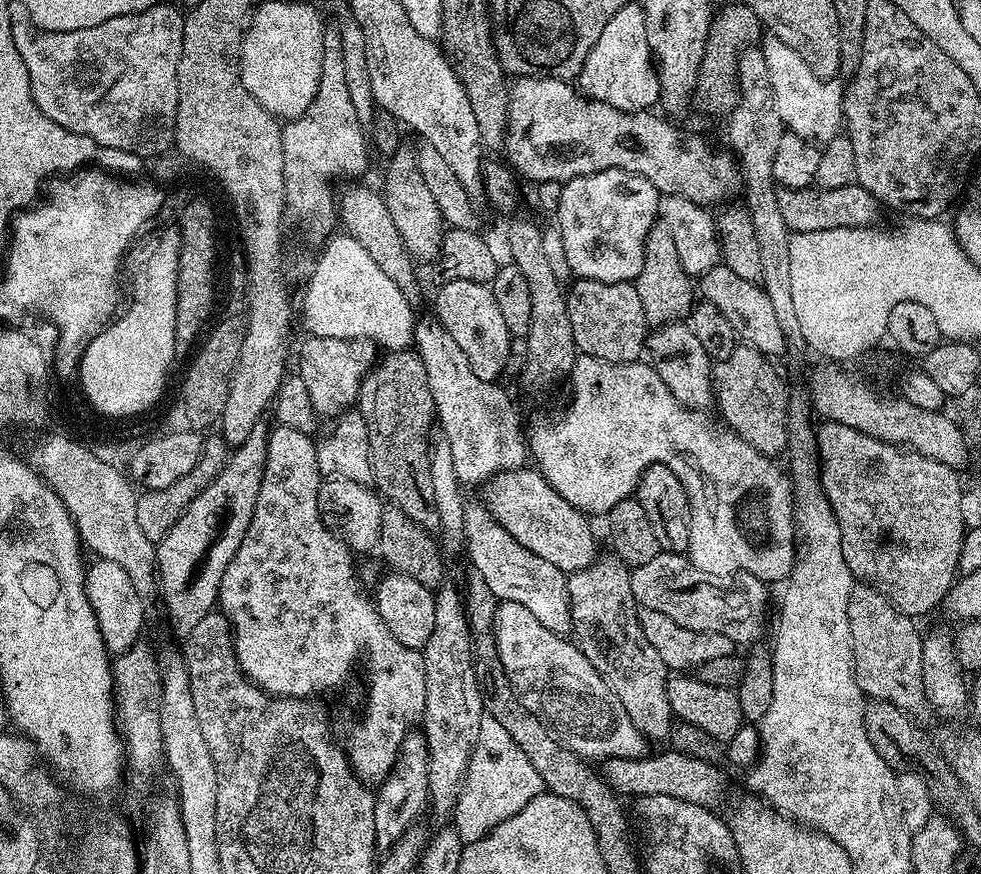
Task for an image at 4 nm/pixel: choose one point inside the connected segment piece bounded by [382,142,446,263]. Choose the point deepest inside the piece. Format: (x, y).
(415, 213)

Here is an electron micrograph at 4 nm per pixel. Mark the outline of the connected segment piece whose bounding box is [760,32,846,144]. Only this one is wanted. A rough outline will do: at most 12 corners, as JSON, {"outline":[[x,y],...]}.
{"outline":[[777,35],[760,42],[785,129],[827,144],[846,86],[821,78]]}

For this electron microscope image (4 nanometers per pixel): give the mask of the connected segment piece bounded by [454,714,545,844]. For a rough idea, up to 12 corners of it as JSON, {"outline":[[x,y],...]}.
{"outline":[[485,714],[454,827],[469,844],[544,783]]}

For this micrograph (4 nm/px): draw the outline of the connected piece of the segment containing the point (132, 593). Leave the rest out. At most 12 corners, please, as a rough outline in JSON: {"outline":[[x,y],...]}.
{"outline":[[118,562],[87,565],[84,589],[109,653],[141,639],[146,608]]}

